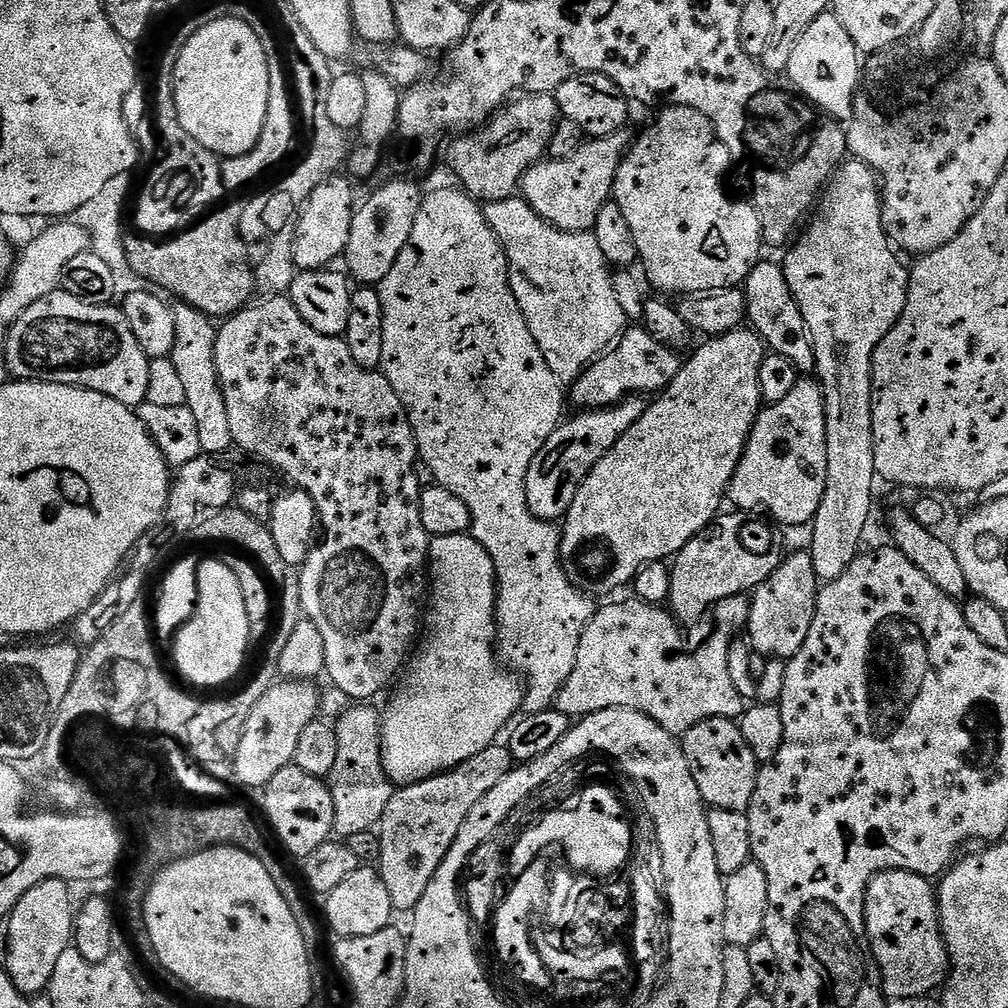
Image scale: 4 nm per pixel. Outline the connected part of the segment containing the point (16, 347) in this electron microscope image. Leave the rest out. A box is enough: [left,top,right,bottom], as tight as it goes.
[2,290,150,410]

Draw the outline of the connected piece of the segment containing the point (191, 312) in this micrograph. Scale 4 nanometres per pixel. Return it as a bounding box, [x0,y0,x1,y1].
[170,302,233,458]

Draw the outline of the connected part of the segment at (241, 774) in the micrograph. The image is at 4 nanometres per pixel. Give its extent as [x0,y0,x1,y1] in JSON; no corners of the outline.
[233,679,321,789]

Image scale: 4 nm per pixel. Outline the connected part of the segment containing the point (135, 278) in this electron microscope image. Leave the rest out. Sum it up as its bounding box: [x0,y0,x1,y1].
[76,172,167,300]

